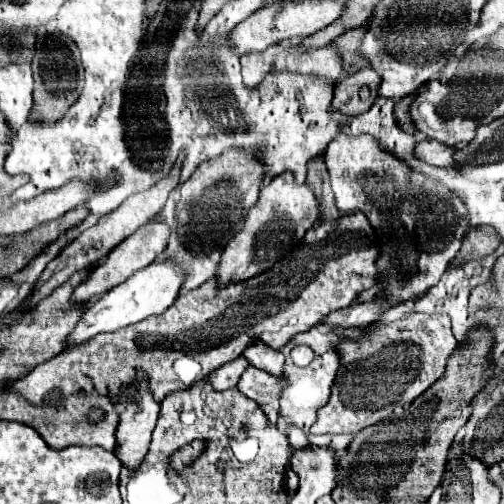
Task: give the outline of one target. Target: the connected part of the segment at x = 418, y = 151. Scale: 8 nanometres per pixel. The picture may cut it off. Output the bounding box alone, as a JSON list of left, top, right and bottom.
[414,141,454,167]

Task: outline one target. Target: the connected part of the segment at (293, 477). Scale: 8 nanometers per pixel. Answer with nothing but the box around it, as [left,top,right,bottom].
[284,465,298,497]

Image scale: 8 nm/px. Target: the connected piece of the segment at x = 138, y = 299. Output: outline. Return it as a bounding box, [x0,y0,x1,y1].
[66,261,182,347]

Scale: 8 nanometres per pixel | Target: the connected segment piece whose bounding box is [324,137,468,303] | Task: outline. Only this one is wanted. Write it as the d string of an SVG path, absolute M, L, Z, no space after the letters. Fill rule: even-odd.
M336 137L324 153L324 165L330 173L330 183L340 215L346 217L360 211L370 221L374 233L382 235L378 237L380 255L376 263L378 269L376 281L378 285L384 285L382 291L388 291L388 297L392 301L404 303L410 299L420 299L432 287L436 287L448 263L460 249L460 241L468 221L468 211L462 205L462 201L454 193L450 195L420 193L418 187L412 187L412 179L406 165L394 159L388 151L380 149L372 137Z

